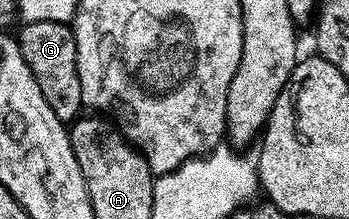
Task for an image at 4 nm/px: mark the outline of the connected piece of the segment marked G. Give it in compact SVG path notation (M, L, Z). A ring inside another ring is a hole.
M29 21L22 28L17 33L21 55L25 63L29 63L29 71L33 71L33 79L37 79L37 87L41 87L45 103L49 103L57 119L64 123L74 122L84 112L85 106L81 99L81 79L77 79L77 43L70 24L61 21Z

